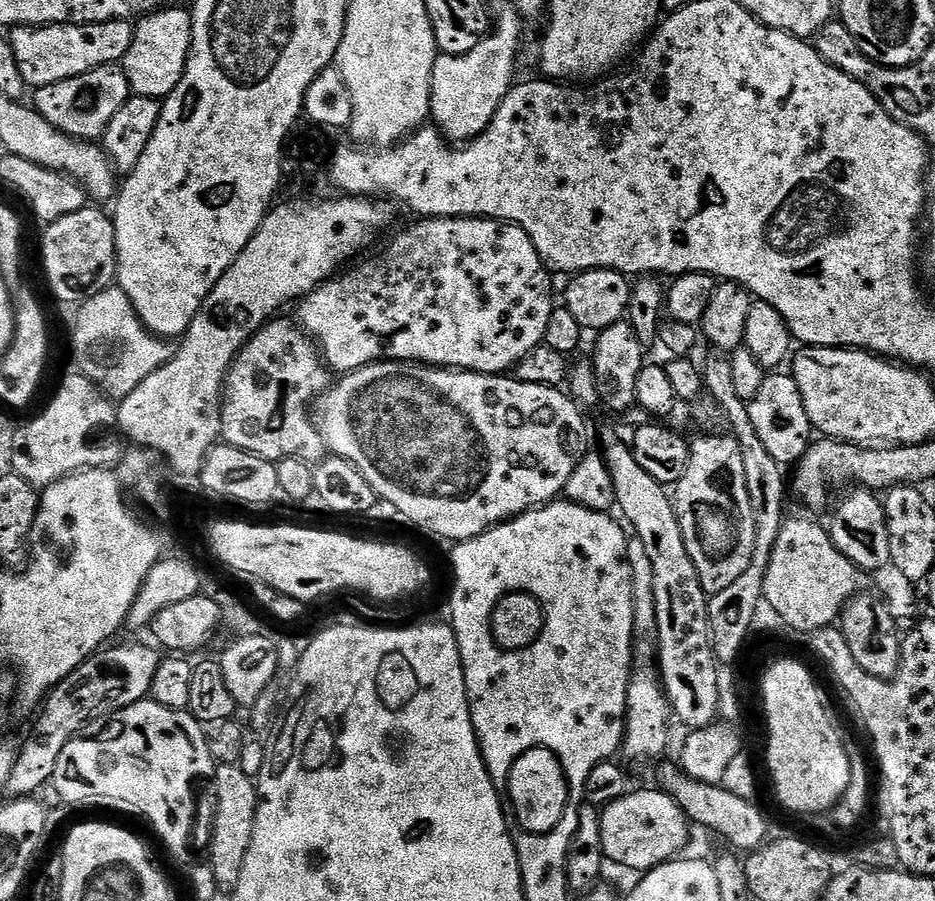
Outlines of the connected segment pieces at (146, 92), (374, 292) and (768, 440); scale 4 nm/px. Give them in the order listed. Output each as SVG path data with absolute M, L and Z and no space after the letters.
M187 7L161 8L143 17L135 25L130 48L122 61L129 89L135 95L163 101L178 86L191 48L192 14Z
M424 218L416 223L420 224L412 224L405 232L398 233L389 242L385 252L380 252L369 260L356 262L361 264L353 263L347 270L341 271L331 280L325 280L299 301L300 309L297 310L295 319L312 337L324 363L336 374L347 374L367 364L375 364L378 360L413 360L415 364L425 366L489 374L504 374L515 369L517 362L530 350L544 343L546 326L554 307L552 284L548 281L549 269L544 267L544 260L538 254L534 242L530 242L526 230L503 220L483 218Z
M780 374L765 375L762 386L758 386L758 394L747 401L747 407L754 431L770 457L781 466L792 466L808 453L808 445L814 440L814 429L794 378L790 374L776 375Z

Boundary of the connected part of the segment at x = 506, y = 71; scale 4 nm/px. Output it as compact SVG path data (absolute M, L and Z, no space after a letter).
M505 6L500 12L500 17L495 17L494 27L490 34L461 56L437 55L432 71L432 111L430 120L440 133L452 142L467 142L475 136L480 136L490 126L498 106L506 98L509 88L513 87L512 75L516 72L516 55L520 52L520 24L522 17L515 8Z

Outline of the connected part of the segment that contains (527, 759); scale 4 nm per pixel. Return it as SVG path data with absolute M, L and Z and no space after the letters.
M550 750L532 752L528 756L516 756L512 768L504 776L504 793L500 794L500 805L508 823L508 832L519 837L524 827L532 828L533 835L545 836L560 828L560 820L569 812L577 812L577 807L568 801L572 789L560 765L560 759Z

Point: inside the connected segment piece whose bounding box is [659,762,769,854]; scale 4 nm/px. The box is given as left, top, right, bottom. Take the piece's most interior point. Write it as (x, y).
(734, 818)

